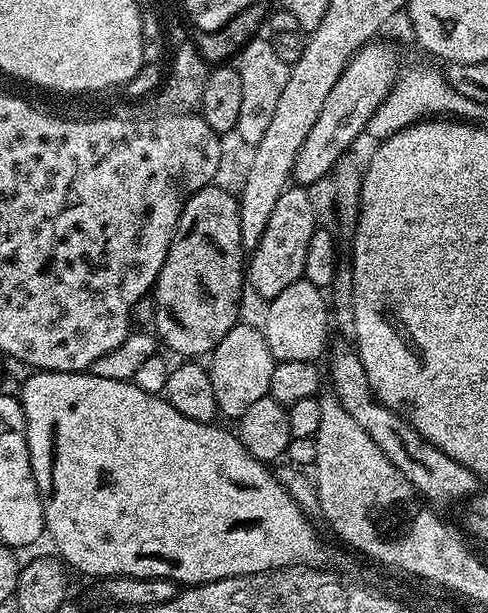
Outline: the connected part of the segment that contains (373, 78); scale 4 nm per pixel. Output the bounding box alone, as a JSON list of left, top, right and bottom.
[292,42,396,186]

